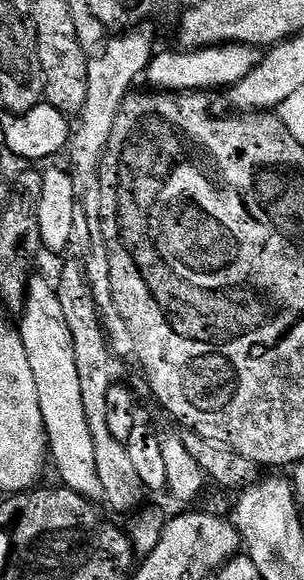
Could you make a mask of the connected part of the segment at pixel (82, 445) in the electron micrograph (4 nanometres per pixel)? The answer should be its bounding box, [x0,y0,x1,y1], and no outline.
[17,274,103,501]

